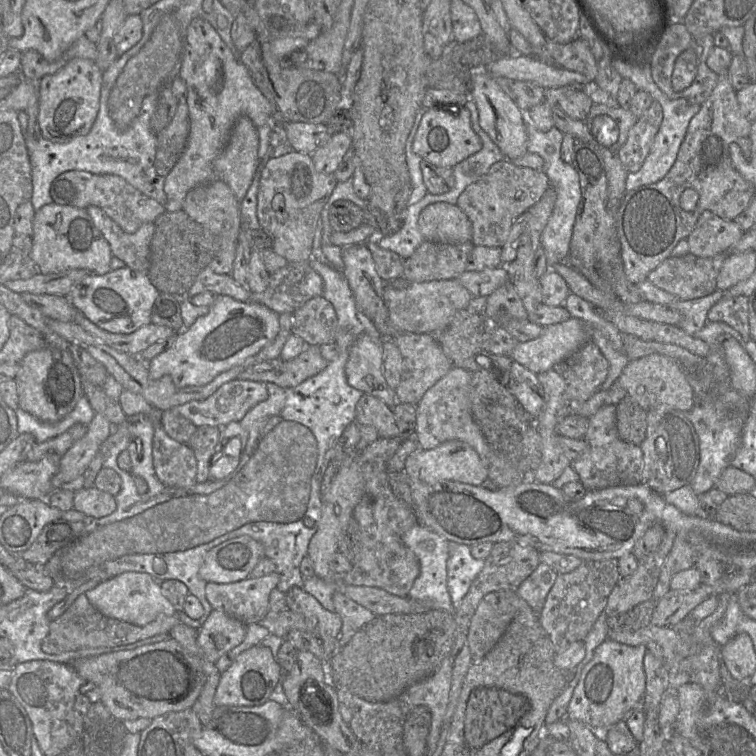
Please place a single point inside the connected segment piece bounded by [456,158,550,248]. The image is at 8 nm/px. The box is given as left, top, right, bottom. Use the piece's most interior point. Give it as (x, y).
(492, 204)

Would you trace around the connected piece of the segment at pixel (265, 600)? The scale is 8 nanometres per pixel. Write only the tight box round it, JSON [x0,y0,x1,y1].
[205,572,278,625]

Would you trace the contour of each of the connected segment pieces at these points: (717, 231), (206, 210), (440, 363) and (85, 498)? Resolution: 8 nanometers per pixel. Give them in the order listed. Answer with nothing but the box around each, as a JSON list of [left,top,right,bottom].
[[686,211,743,257],[182,180,241,274],[386,332,453,405],[73,486,116,518]]

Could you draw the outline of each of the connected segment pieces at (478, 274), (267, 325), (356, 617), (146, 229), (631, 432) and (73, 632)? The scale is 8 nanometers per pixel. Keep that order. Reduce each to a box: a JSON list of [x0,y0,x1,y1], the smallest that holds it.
[[457,265,509,297],[147,295,279,387],[333,589,377,649],[86,205,154,273],[616,395,647,446],[41,593,181,655]]

